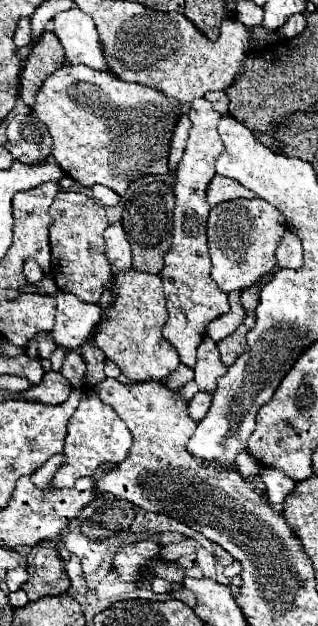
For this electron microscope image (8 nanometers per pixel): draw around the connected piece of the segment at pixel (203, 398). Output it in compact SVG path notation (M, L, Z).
M198 391L194 395L194 399L190 401L188 405L188 415L194 419L194 421L200 421L206 417L208 409L210 409L210 403L212 403L212 393L206 393L206 391Z

